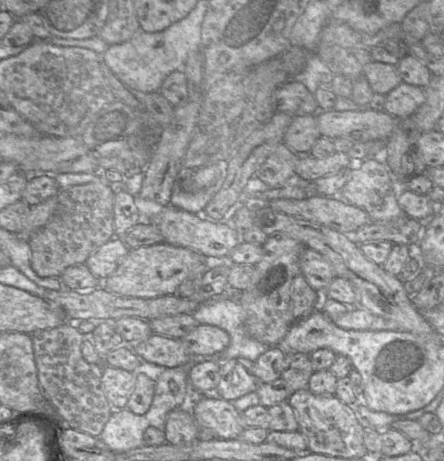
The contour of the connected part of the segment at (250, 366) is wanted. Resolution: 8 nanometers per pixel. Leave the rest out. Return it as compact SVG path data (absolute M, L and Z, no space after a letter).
M233 358L221 363L220 381L215 395L233 402L255 392L261 384L254 374L254 362L246 358Z

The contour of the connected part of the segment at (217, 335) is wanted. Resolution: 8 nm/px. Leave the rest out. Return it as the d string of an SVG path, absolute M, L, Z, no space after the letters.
M199 324L181 340L192 356L218 354L230 344L230 336L225 330L203 324Z

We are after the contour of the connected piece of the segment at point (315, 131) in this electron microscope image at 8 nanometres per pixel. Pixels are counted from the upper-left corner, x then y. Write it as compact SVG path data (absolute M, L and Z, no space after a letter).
M299 115L293 117L282 143L300 157L310 154L313 144L320 137L316 115Z

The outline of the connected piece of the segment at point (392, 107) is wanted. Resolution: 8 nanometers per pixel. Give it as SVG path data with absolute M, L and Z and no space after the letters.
M402 82L386 95L385 111L396 119L413 116L425 102L425 89Z

